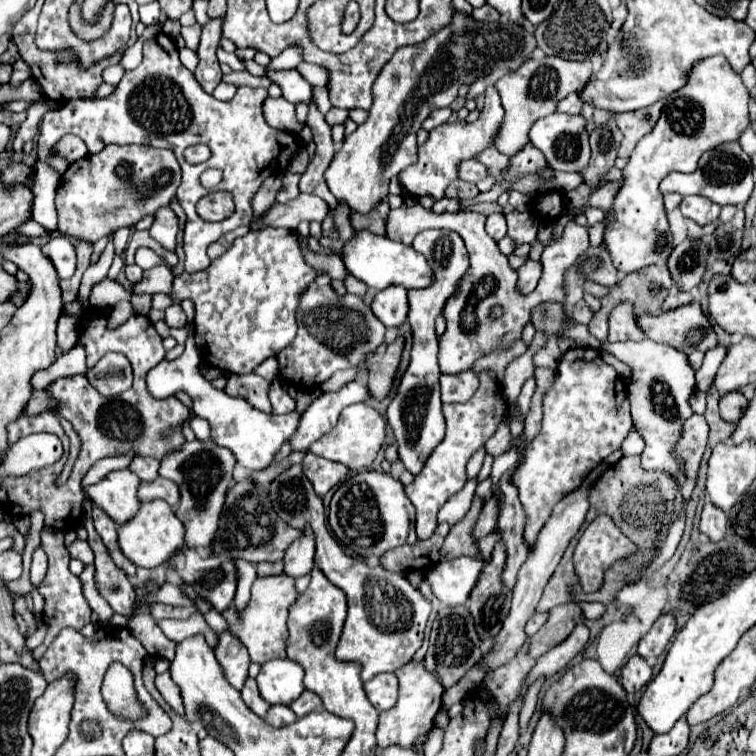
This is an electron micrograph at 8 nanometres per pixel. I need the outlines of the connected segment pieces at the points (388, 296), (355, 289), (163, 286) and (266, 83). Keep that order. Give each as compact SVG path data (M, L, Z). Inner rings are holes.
M396 285L378 291L372 301L372 311L386 327L400 327L406 321L408 313L406 289Z
M348 275L348 279L344 281L344 285L346 285L348 293L352 293L352 295L358 295L358 297L364 297L364 295L366 295L366 283L358 281L358 279L352 277L352 275Z
M158 265L144 271L144 277L134 285L134 293L170 293L172 291L172 271L168 265Z
M240 71L240 73L232 73L223 75L222 81L225 83L232 83L236 87L242 87L242 85L248 85L248 87L264 87L268 89L272 85L272 81L268 77L254 77L250 75L248 71Z

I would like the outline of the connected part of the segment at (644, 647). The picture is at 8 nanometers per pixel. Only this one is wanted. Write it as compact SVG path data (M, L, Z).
M672 613L660 615L656 623L650 627L650 631L638 643L640 657L644 657L646 661L654 661L658 655L666 651L666 645L674 633L676 633L676 617Z

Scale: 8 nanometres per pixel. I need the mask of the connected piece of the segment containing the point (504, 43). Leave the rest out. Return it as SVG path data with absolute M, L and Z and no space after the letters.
M454 11L450 27L442 27L426 43L400 47L374 81L374 103L368 119L344 139L324 173L332 195L348 201L352 211L368 213L388 195L390 179L418 161L416 131L436 107L448 107L456 99L460 85L472 85L476 79L494 73L514 73L534 49L534 33L526 27L508 21L496 21L494 27L460 11Z

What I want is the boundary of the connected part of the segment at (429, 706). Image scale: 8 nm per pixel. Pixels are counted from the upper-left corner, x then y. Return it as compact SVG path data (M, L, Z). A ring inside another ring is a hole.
M406 663L396 671L396 677L400 681L398 689L398 703L380 713L378 721L378 731L376 731L376 741L378 747L388 747L388 745L402 745L402 747L412 747L412 743L426 735L434 727L434 717L442 709L442 685L436 681L432 673L424 669L422 663Z

